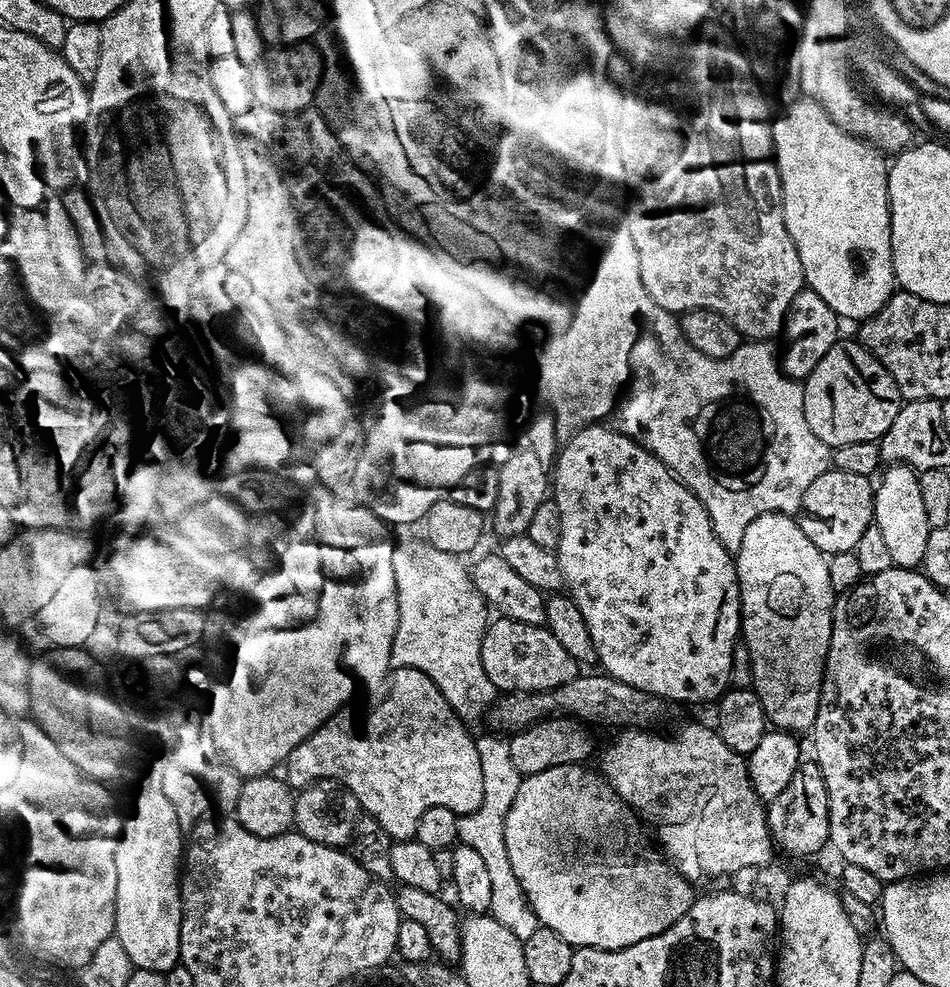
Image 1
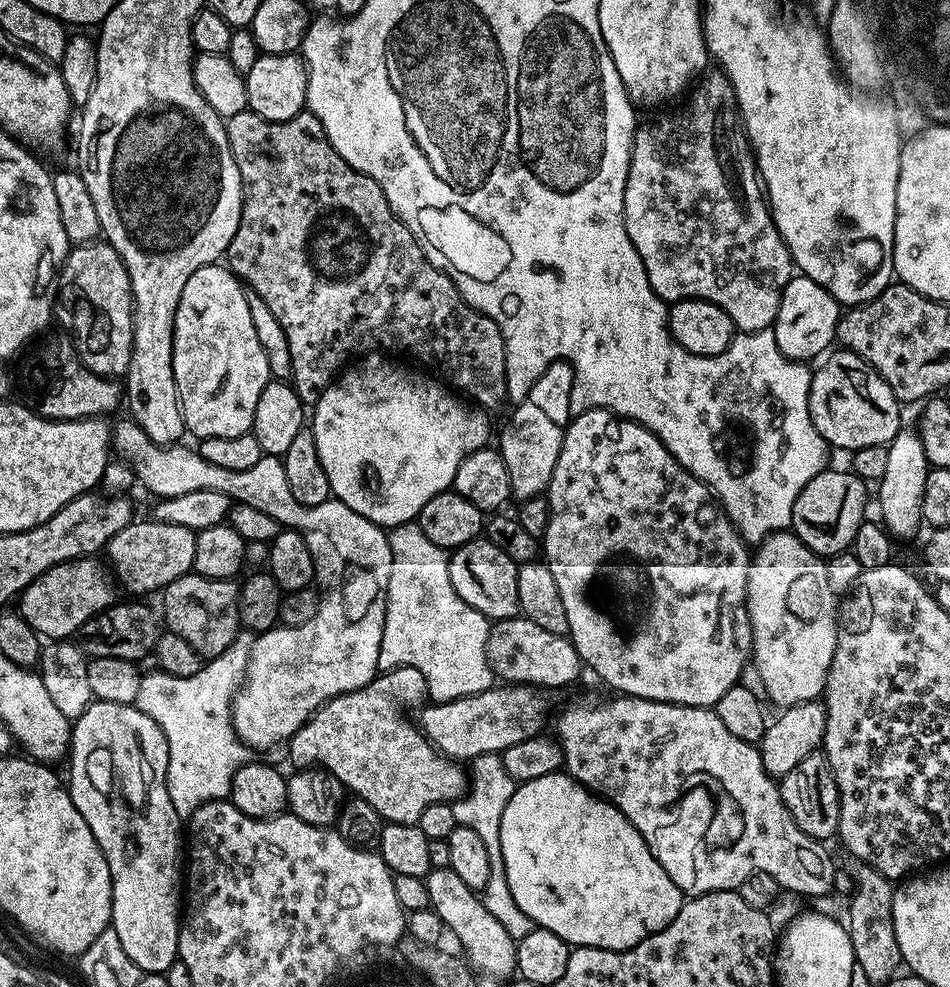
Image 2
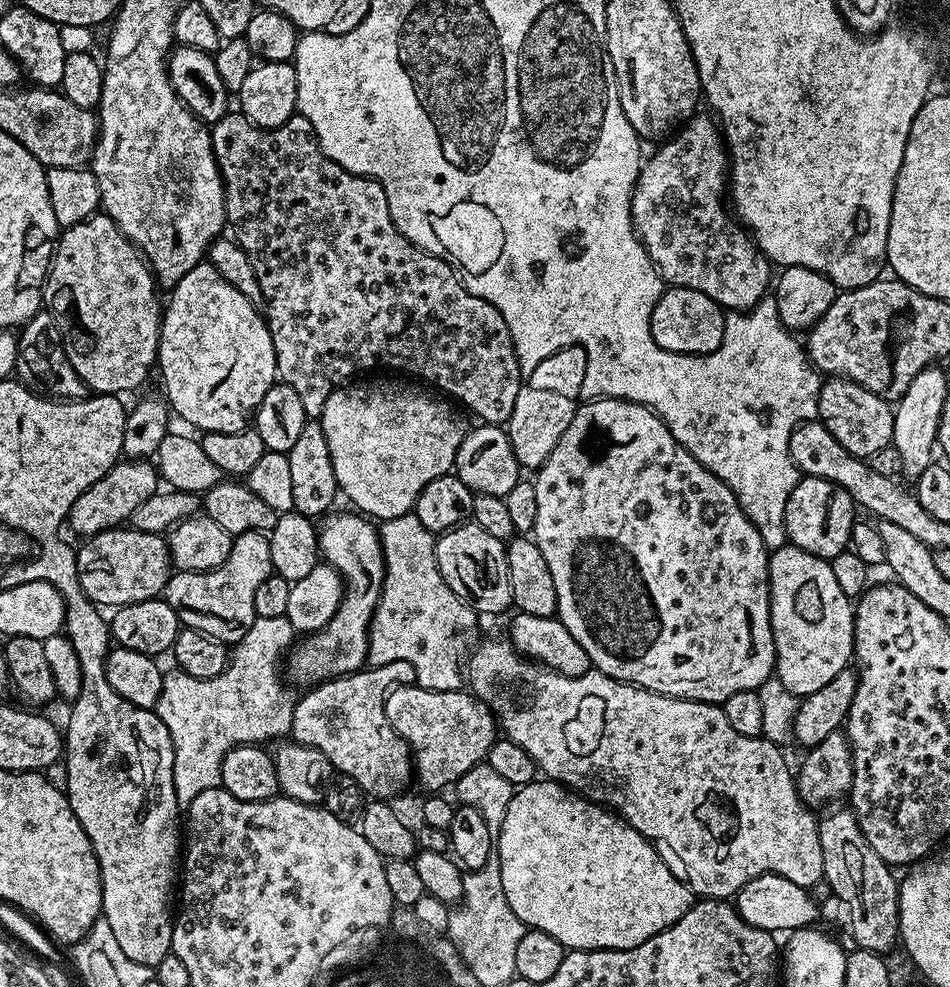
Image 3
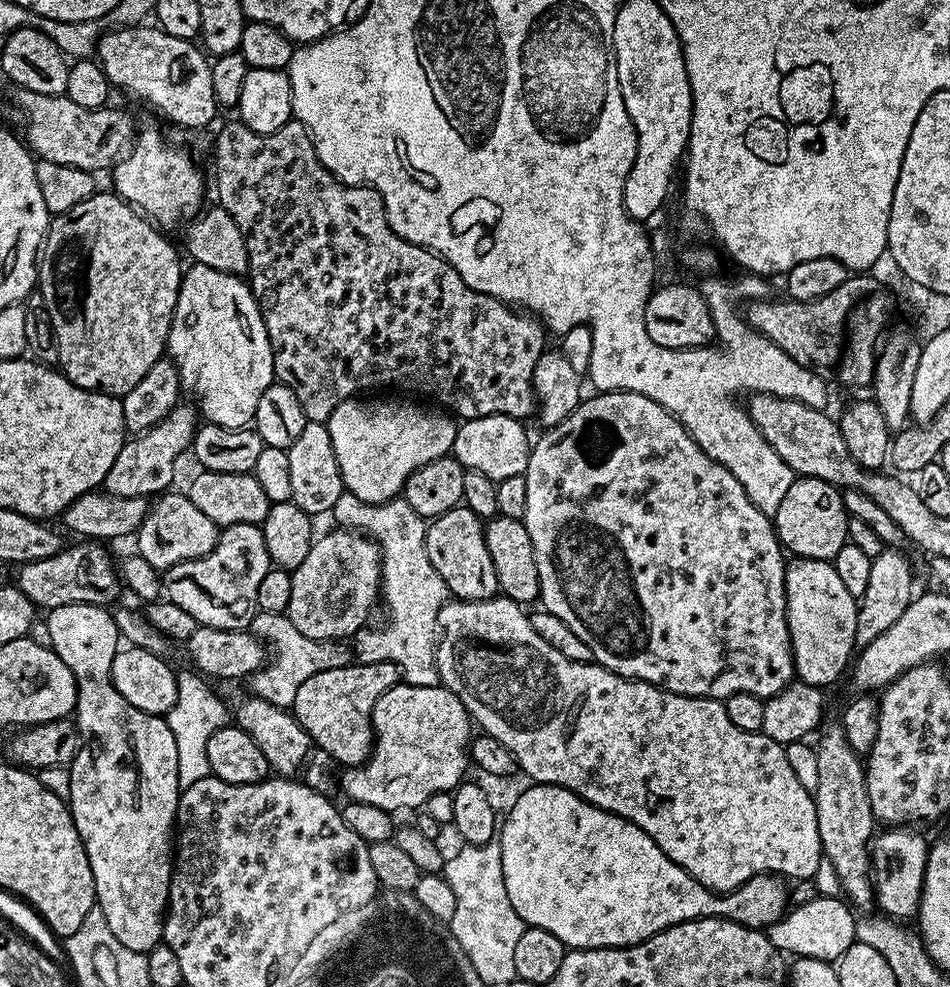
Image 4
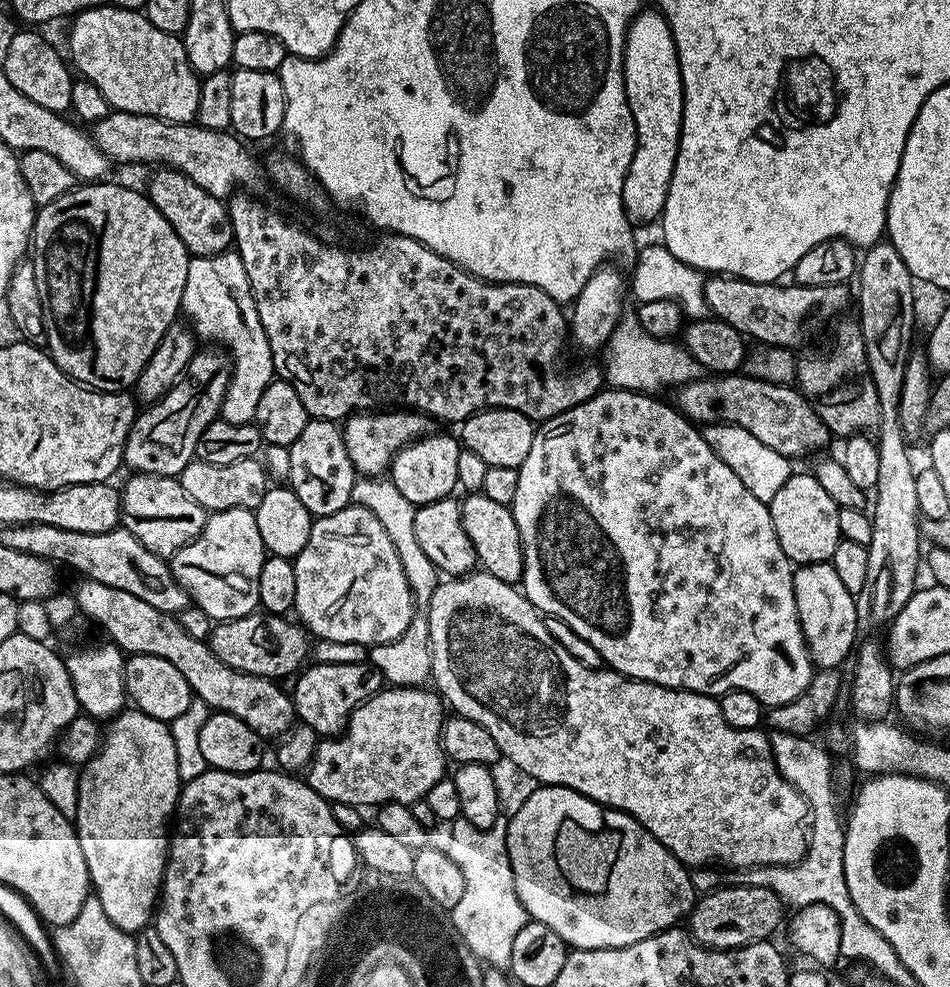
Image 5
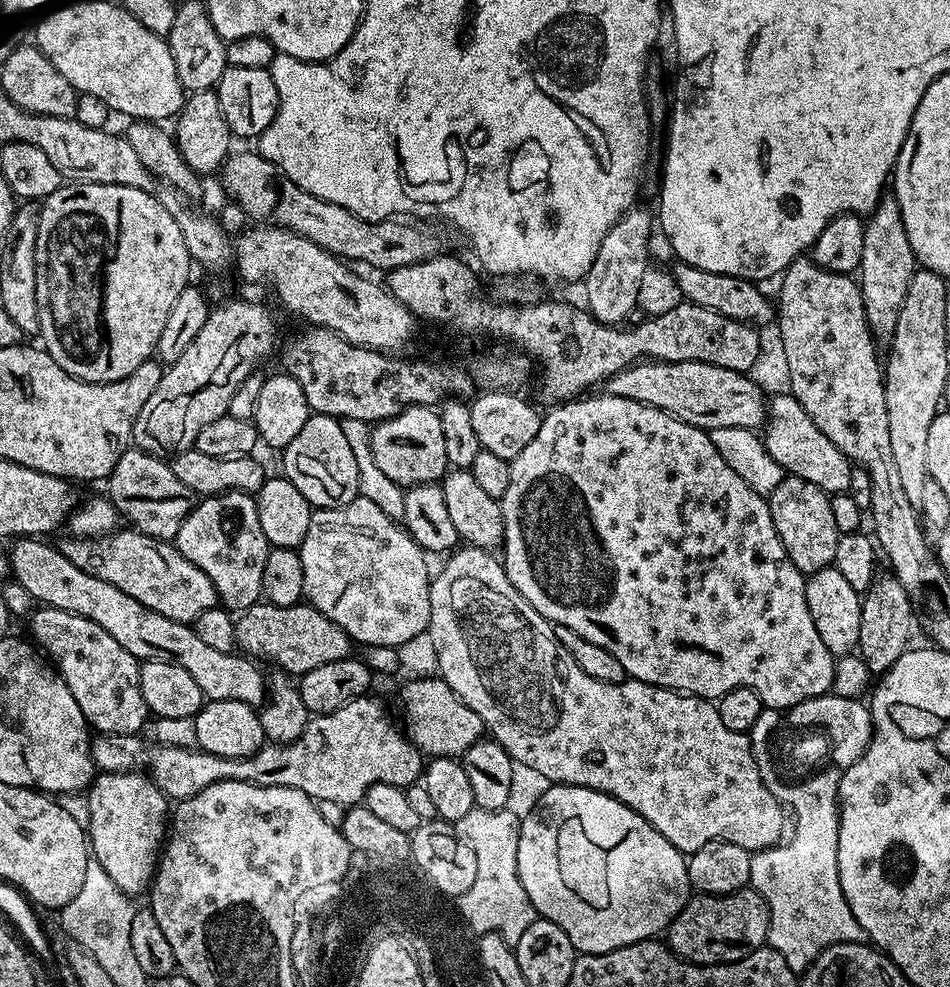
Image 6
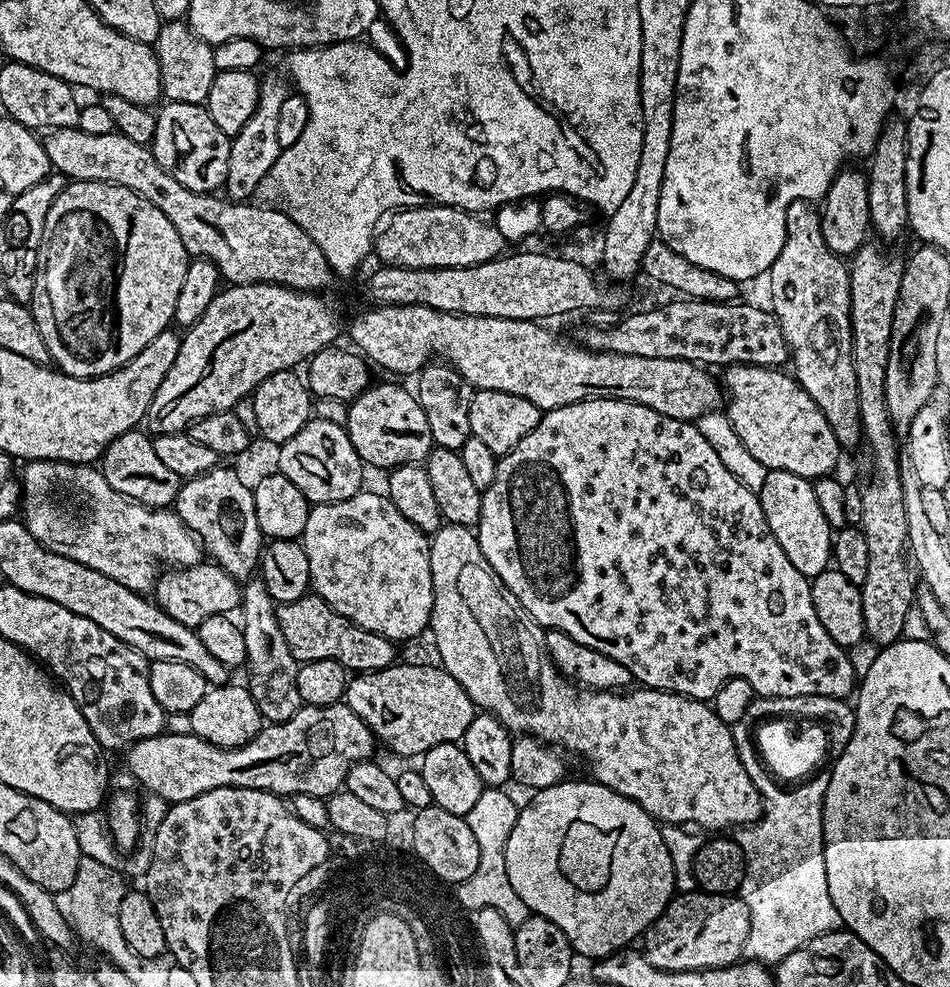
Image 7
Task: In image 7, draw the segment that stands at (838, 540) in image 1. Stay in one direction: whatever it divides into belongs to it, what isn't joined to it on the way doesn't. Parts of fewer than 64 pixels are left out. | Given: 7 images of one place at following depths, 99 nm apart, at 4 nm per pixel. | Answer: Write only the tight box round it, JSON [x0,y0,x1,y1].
[758,470,834,578]

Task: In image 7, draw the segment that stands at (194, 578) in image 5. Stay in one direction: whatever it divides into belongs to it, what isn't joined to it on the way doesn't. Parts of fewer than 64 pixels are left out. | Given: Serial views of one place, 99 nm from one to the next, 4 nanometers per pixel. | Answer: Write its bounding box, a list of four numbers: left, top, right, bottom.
[174,466,266,582]

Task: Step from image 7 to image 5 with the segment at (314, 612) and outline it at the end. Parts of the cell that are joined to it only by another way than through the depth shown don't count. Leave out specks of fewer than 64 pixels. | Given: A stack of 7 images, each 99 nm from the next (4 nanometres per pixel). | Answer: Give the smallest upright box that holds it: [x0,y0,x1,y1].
[206,610,310,682]

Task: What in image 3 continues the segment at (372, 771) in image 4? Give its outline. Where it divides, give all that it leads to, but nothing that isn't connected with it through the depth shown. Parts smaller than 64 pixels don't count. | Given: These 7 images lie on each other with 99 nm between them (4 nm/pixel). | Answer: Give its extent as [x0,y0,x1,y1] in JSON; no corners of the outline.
[384,686,498,793]

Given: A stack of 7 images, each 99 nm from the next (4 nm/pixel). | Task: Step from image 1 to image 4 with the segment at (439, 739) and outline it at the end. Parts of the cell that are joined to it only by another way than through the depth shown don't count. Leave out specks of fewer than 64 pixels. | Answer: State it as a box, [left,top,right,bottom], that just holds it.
[290,662,400,765]

